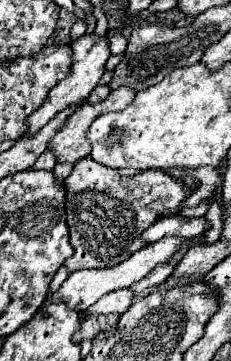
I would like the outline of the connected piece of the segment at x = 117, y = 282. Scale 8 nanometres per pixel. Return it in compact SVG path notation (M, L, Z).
M167 237L167 239L161 239L157 243L151 243L143 249L139 249L135 255L131 255L131 259L127 259L125 263L119 263L115 267L107 267L107 269L79 269L75 273L71 273L63 285L51 295L51 297L57 297L59 301L67 303L71 309L75 309L77 313L83 313L85 309L89 309L99 297L111 293L111 291L117 291L117 289L123 289L123 287L131 287L133 283L137 283L139 279L143 279L153 267L161 265L161 263L167 263L173 253L179 249L179 245L185 243L185 239L179 239L179 237Z

